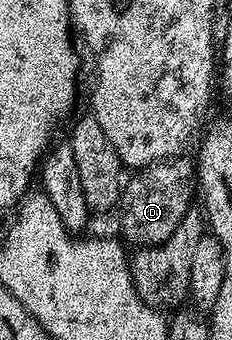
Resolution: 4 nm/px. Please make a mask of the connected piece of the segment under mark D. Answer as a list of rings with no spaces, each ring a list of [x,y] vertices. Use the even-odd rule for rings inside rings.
[[[181,157],[152,161],[136,171],[128,184],[126,181],[119,199],[119,224],[122,234],[120,237],[128,245],[157,245],[167,240],[191,208],[191,198],[193,194],[195,196],[197,184],[196,167],[190,159],[188,161]]]

